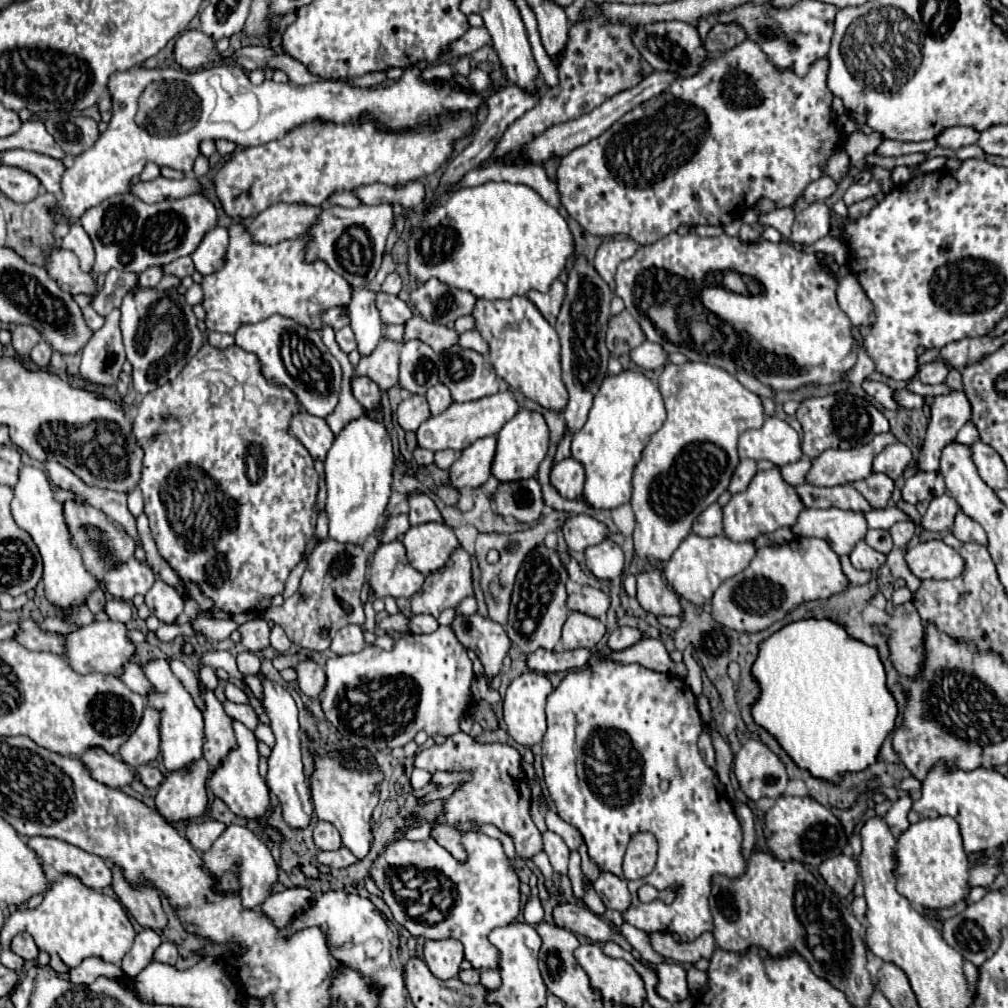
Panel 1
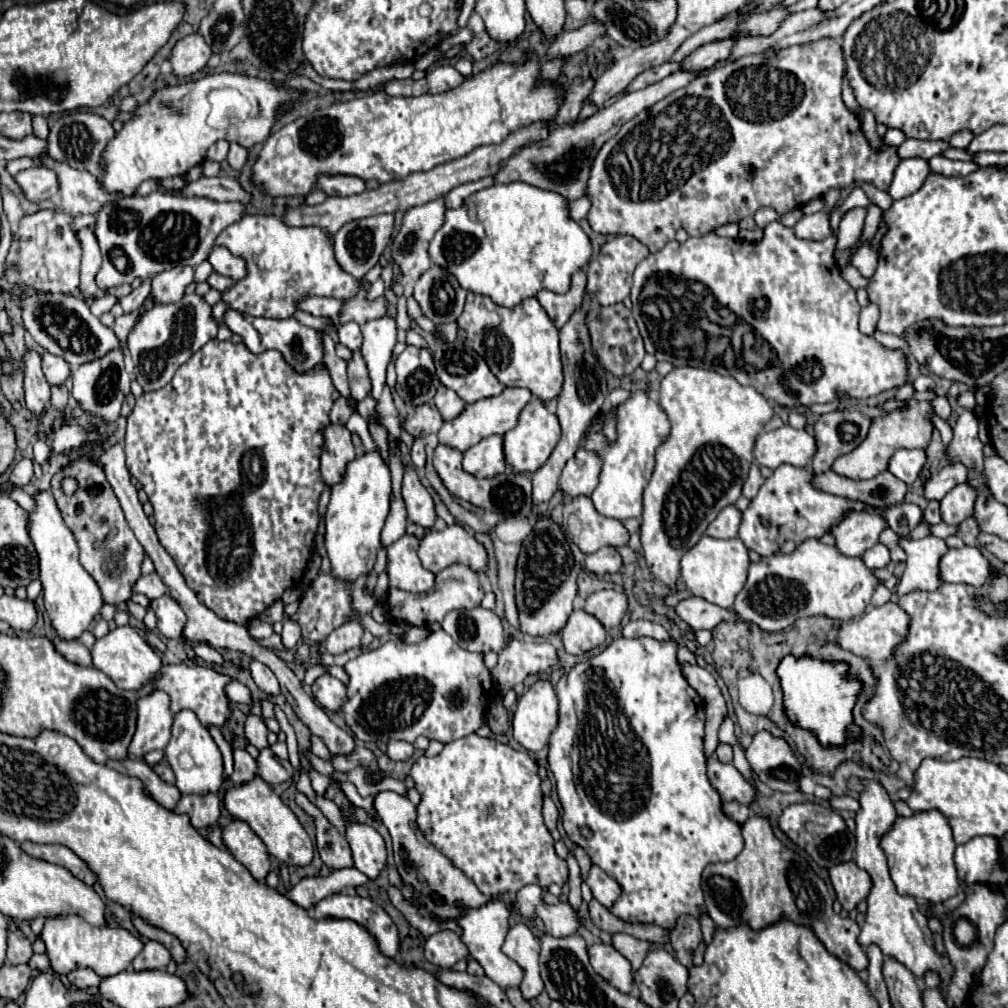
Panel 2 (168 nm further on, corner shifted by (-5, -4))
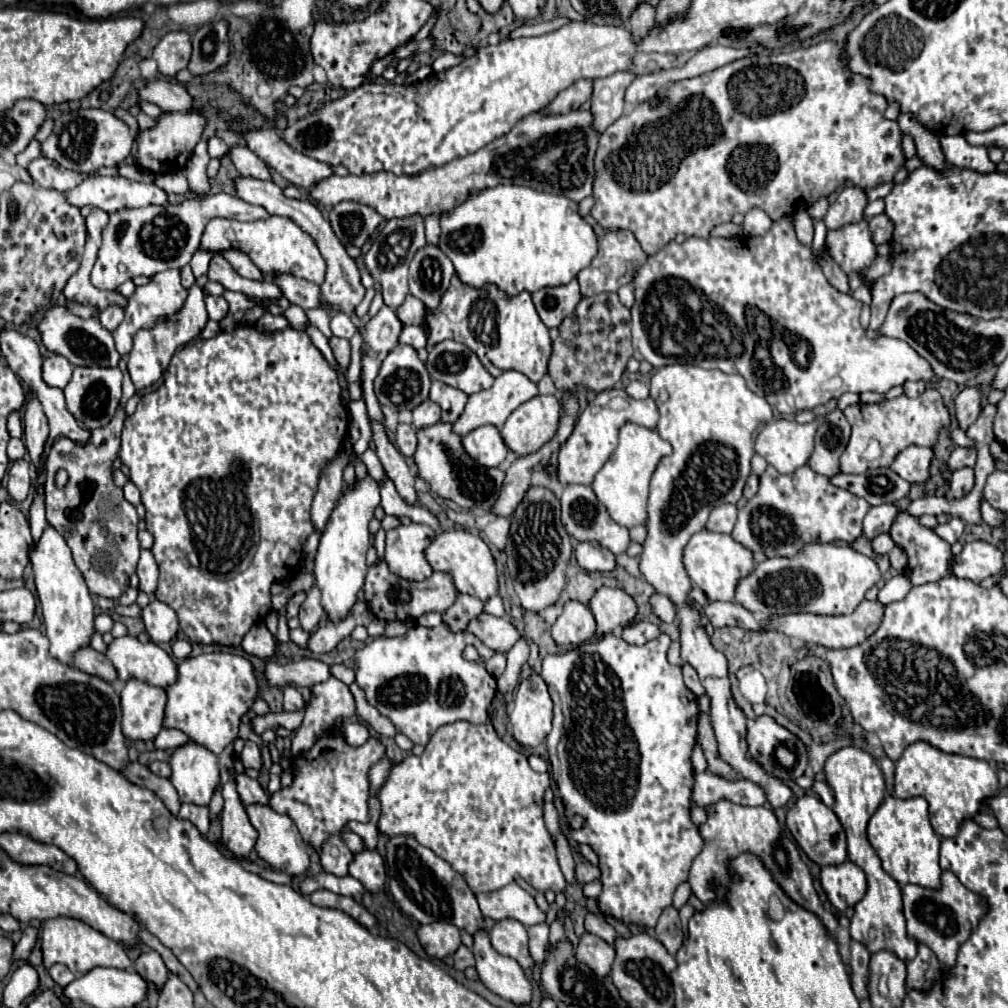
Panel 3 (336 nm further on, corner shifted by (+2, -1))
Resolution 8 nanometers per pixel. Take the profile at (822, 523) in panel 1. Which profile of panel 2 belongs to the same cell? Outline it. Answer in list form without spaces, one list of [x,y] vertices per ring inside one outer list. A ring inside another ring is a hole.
[[[868,511],[850,513],[846,515],[834,529],[832,535],[836,537],[836,547],[850,557],[862,555],[868,547],[878,543],[880,533],[888,527],[880,515],[872,515]]]

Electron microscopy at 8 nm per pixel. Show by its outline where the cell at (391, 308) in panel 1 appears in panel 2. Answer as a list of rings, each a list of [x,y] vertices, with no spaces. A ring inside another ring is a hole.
[[[360,289],[358,295],[354,295],[352,299],[346,299],[342,301],[342,309],[338,313],[338,321],[340,323],[348,323],[348,321],[356,321],[358,325],[370,321],[370,319],[378,319],[378,317],[384,317],[388,313],[386,309],[386,299],[380,297],[380,299],[374,299],[374,301],[368,301],[366,299],[366,289]]]

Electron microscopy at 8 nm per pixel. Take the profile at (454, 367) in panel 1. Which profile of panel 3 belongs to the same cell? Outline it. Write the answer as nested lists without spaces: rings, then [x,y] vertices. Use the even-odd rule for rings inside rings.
[[[445,340],[429,350],[427,370],[433,380],[441,380],[467,396],[487,390],[493,386],[493,376],[483,368],[477,354],[465,344],[455,340]]]

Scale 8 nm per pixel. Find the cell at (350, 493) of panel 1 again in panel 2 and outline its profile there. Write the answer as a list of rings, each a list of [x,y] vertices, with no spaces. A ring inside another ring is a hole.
[[[378,451],[364,453],[362,457],[356,457],[354,461],[350,461],[342,483],[332,487],[332,497],[330,497],[328,511],[326,511],[326,553],[328,553],[328,559],[332,563],[330,573],[334,579],[354,583],[360,575],[372,573],[374,563],[376,563],[376,551],[380,547],[380,531],[382,531],[384,521],[386,521],[388,511],[390,511],[390,493],[392,493],[390,469],[382,461]]]

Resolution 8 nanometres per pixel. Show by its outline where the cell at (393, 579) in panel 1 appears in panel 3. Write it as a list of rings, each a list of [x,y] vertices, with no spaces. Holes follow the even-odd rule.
[[[425,524],[397,526],[387,532],[385,562],[389,570],[405,580],[421,582],[433,574],[429,562],[425,560],[425,544],[435,536],[435,530]]]

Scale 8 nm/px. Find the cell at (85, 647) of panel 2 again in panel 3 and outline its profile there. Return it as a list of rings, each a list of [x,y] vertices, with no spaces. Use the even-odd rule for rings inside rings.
[[[85,646],[75,652],[73,666],[83,672],[89,672],[93,676],[101,676],[105,682],[111,682],[111,684],[117,680],[115,672],[113,672],[113,664],[109,664],[109,660],[105,660],[105,656],[101,652],[93,650],[91,646]]]

